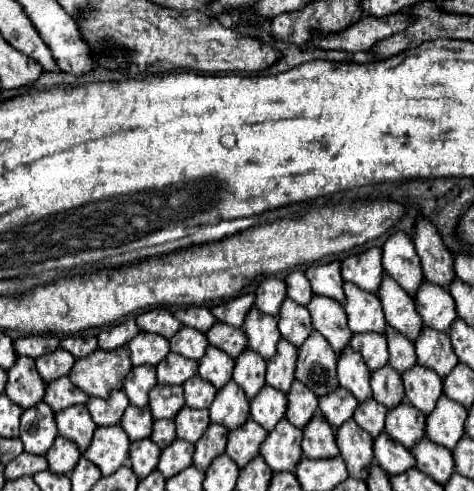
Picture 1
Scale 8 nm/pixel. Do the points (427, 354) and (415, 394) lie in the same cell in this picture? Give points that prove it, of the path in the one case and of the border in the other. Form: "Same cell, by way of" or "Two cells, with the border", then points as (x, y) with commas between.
Two cells, with the border (417, 363), (420, 363), (422, 366), (425, 366), (426, 368), (430, 368), (430, 370), (436, 372), (436, 374), (438, 376), (441, 376), (443, 379)

